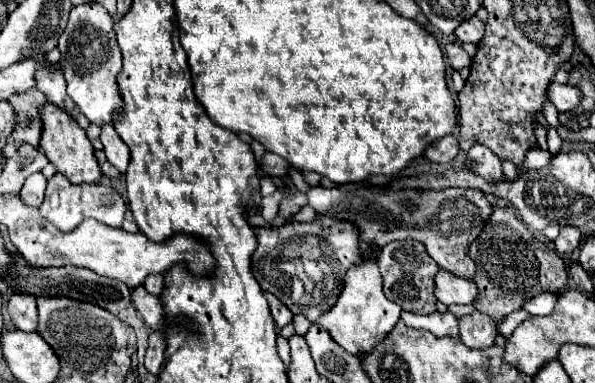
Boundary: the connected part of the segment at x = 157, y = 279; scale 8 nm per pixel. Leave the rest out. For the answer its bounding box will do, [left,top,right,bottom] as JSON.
[143,274,165,296]

